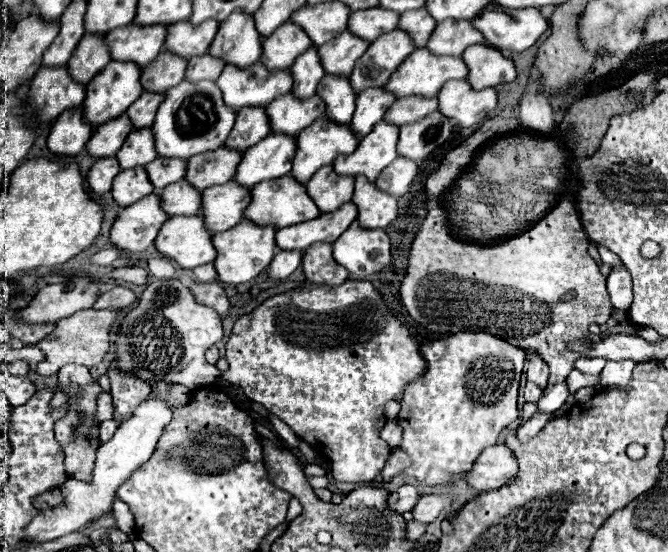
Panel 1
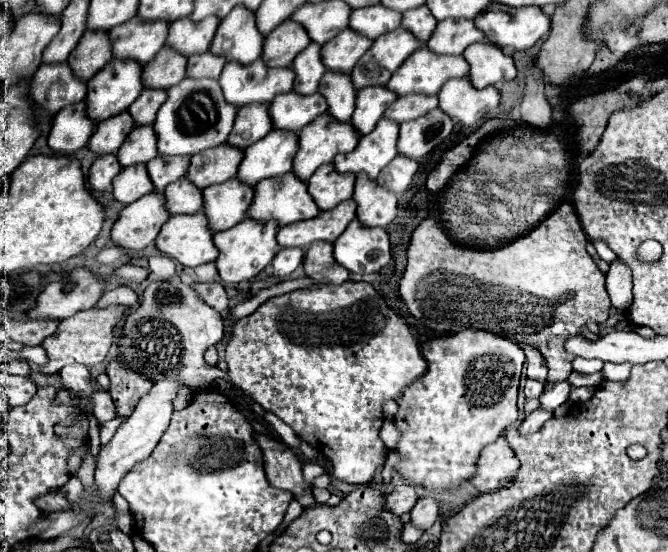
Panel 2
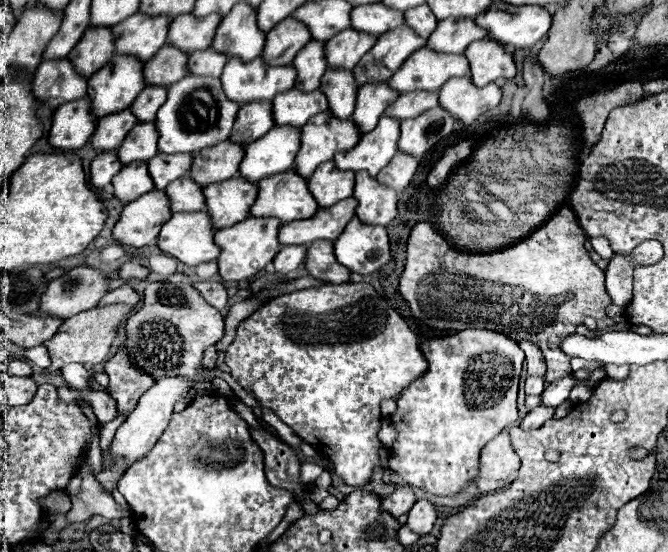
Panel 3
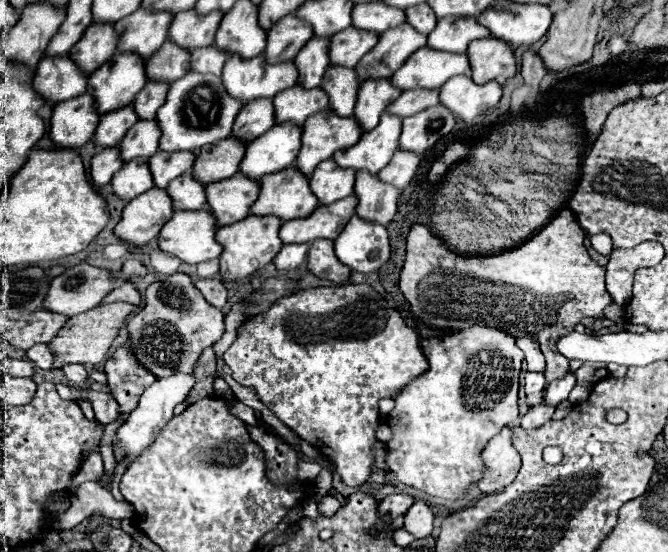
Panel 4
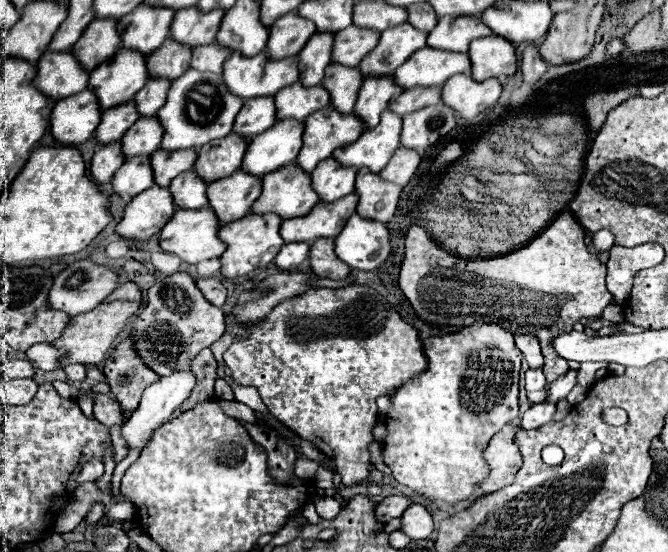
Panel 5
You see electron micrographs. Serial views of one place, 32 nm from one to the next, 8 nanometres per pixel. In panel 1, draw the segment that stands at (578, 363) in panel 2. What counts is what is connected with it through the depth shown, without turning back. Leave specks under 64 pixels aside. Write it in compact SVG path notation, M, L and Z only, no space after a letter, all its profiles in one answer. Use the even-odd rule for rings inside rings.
M579 358L575 364L574 368L588 375L600 374L607 360L603 358Z

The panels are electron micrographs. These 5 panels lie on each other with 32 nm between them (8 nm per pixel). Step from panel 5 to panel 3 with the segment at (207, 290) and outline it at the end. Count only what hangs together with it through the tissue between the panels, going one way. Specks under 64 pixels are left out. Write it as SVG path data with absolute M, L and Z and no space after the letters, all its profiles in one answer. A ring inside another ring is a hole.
M194 282L192 284L200 294L202 298L214 306L216 310L222 310L226 308L226 302L228 302L228 296L226 296L226 288L220 284L220 282Z

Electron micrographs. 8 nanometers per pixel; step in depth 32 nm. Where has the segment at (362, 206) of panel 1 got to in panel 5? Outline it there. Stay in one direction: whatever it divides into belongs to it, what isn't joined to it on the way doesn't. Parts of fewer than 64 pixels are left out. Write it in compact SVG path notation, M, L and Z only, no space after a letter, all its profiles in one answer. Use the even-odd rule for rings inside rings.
M358 170L356 174L356 194L360 196L356 208L358 216L368 220L378 220L382 224L390 222L396 212L400 192L402 192L400 186L384 182L378 174L368 174L368 170Z

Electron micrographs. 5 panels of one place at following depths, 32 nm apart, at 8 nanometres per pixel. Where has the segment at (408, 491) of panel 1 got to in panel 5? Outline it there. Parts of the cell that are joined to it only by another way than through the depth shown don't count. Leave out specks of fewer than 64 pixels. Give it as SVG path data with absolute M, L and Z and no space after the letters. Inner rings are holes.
M388 496L376 506L376 516L382 522L388 522L392 518L400 518L408 506L412 506L412 500L408 496Z

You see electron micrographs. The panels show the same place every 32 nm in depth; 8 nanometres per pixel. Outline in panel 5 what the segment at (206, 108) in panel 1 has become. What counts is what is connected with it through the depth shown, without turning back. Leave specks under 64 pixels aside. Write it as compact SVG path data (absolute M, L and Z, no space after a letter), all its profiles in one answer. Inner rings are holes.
M188 70L184 78L176 78L168 90L166 104L158 110L158 120L164 126L164 136L160 142L162 150L188 150L200 148L212 140L224 138L232 132L232 124L236 114L240 112L244 102L240 98L228 94L222 76L218 74L200 74L196 70Z

